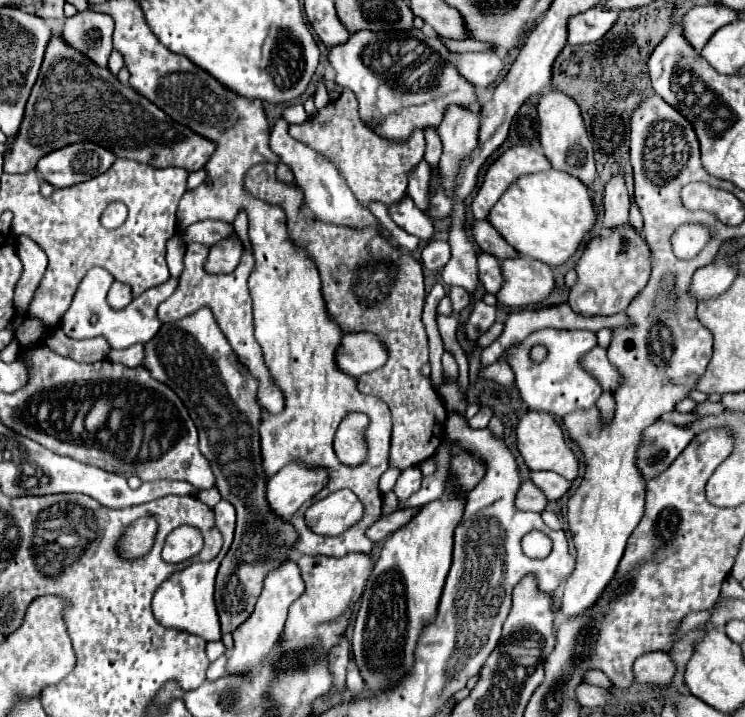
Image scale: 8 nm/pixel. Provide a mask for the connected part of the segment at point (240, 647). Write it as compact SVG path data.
M286 561L282 563L276 571L268 573L268 577L264 579L264 591L256 603L254 613L250 615L250 619L246 623L242 623L234 633L234 649L228 657L228 673L230 675L252 675L256 671L262 669L270 649L276 645L284 623L286 623L286 615L288 615L288 607L304 593L304 581L300 577L300 569L294 561Z

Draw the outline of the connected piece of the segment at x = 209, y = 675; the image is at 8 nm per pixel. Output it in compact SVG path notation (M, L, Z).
M222 655L222 657L216 659L214 663L210 663L210 667L208 667L206 671L206 679L208 679L208 681L218 681L224 673L226 673L226 657Z

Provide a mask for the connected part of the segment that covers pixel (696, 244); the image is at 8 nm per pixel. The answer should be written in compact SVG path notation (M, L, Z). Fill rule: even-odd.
M686 223L672 235L672 251L674 255L680 255L680 259L694 259L710 239L712 233L706 225Z

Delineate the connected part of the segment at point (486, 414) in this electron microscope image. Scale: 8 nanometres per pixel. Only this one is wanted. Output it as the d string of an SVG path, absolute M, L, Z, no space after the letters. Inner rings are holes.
M484 405L484 407L480 407L480 411L478 411L468 423L470 423L472 429L486 429L486 427L488 427L488 421L492 419L492 415L494 415L492 409Z

